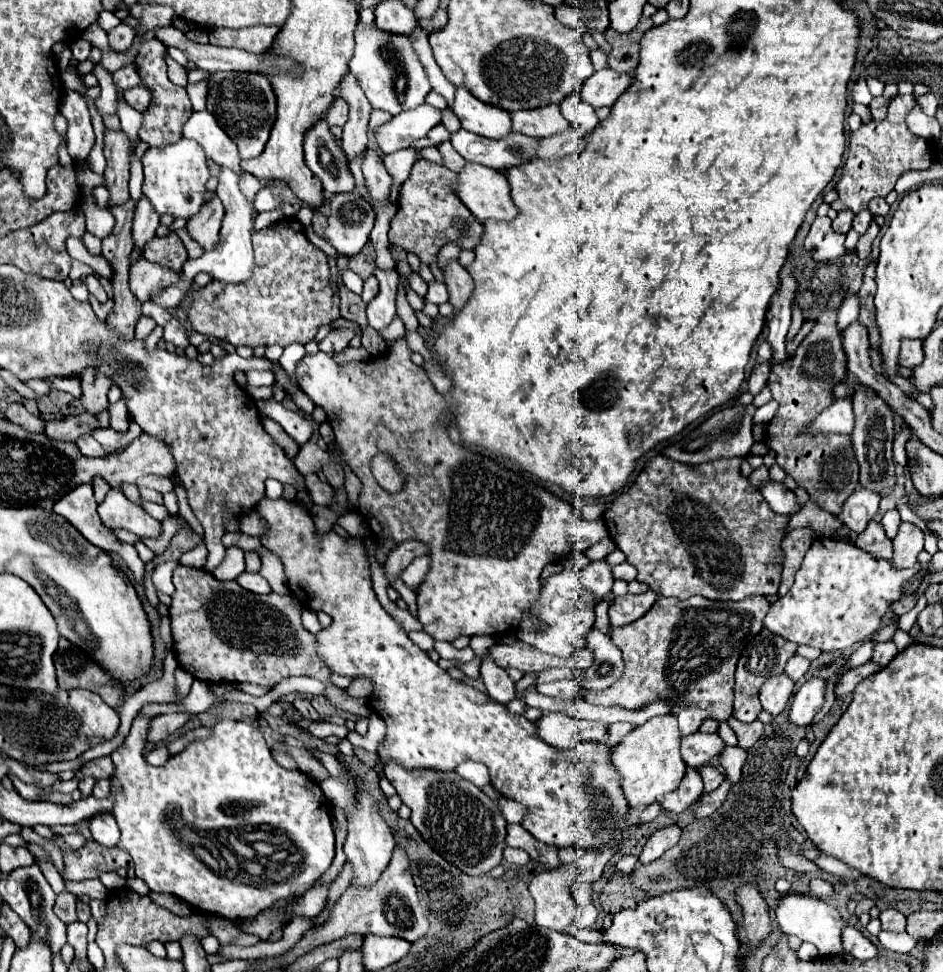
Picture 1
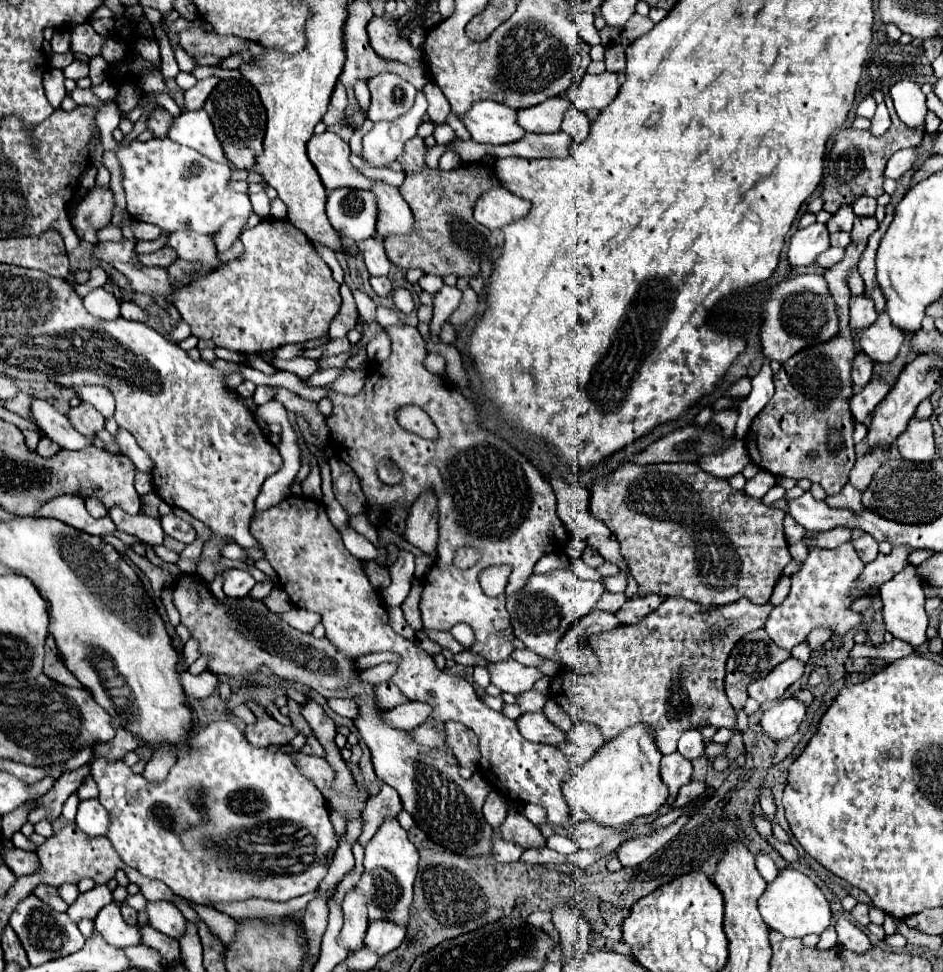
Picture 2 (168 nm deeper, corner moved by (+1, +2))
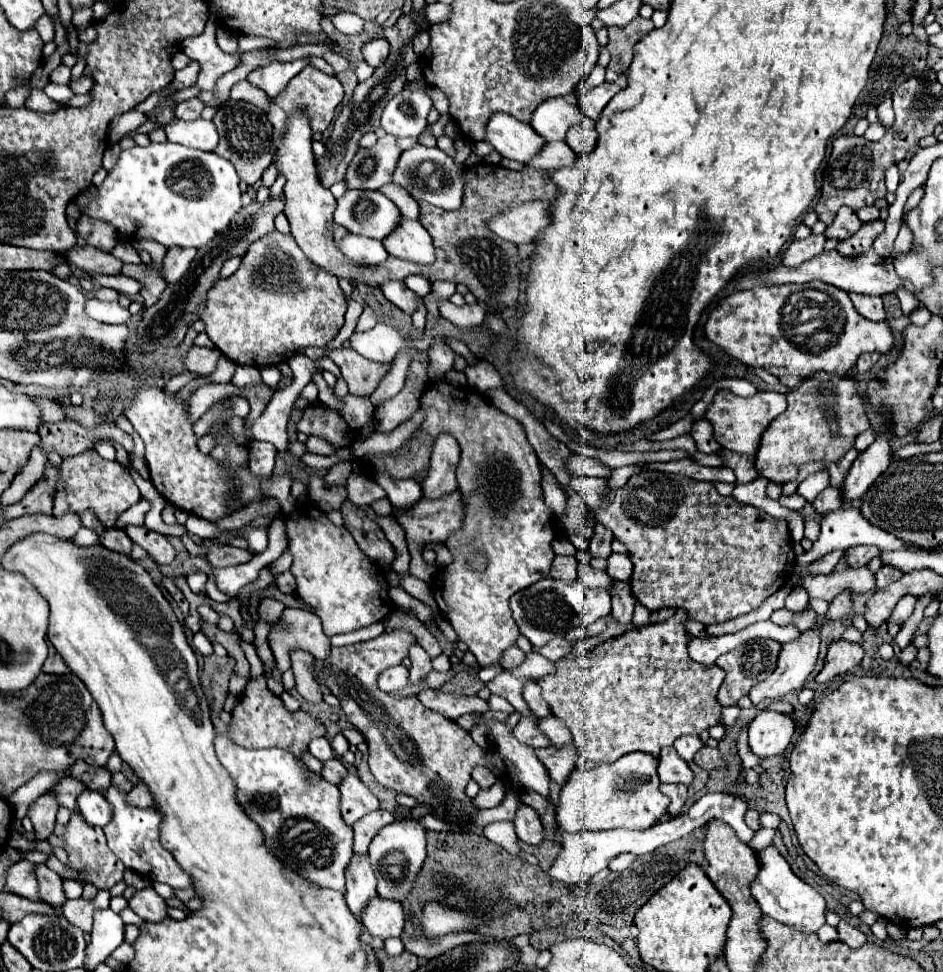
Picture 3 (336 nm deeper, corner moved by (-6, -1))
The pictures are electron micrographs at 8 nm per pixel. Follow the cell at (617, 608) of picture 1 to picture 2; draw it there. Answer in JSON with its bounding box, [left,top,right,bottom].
[615,595,663,625]

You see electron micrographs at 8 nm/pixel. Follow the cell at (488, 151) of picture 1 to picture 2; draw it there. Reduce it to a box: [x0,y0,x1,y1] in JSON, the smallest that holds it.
[433,123,455,143]

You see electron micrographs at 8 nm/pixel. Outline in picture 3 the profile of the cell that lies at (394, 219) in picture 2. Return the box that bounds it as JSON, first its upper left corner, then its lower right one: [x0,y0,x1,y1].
[384,218,436,266]

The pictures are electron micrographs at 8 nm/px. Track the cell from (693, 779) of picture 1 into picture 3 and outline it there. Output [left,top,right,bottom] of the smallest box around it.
[658,748,694,784]

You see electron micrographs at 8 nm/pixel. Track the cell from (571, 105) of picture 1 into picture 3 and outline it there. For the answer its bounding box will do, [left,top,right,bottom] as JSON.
[566,124,598,156]

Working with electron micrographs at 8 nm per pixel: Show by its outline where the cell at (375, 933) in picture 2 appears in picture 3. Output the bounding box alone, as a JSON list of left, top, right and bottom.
[360,896,404,940]

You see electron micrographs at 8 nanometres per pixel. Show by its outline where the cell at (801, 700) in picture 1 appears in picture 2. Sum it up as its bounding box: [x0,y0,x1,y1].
[761,697,809,741]

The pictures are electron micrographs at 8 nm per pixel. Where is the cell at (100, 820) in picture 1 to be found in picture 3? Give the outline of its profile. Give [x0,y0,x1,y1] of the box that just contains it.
[78,790,112,828]

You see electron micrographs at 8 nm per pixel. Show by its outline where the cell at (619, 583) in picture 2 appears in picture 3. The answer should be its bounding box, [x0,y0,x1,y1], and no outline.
[578,562,612,590]

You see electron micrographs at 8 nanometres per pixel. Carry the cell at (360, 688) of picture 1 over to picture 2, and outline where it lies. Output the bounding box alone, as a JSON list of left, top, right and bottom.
[359,663,395,685]

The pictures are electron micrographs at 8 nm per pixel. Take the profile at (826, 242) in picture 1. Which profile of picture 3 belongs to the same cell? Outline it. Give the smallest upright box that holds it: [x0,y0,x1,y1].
[782,234,826,266]

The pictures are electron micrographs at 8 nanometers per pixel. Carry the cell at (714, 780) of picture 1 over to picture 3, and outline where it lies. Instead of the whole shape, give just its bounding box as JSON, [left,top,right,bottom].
[660,784,688,816]

